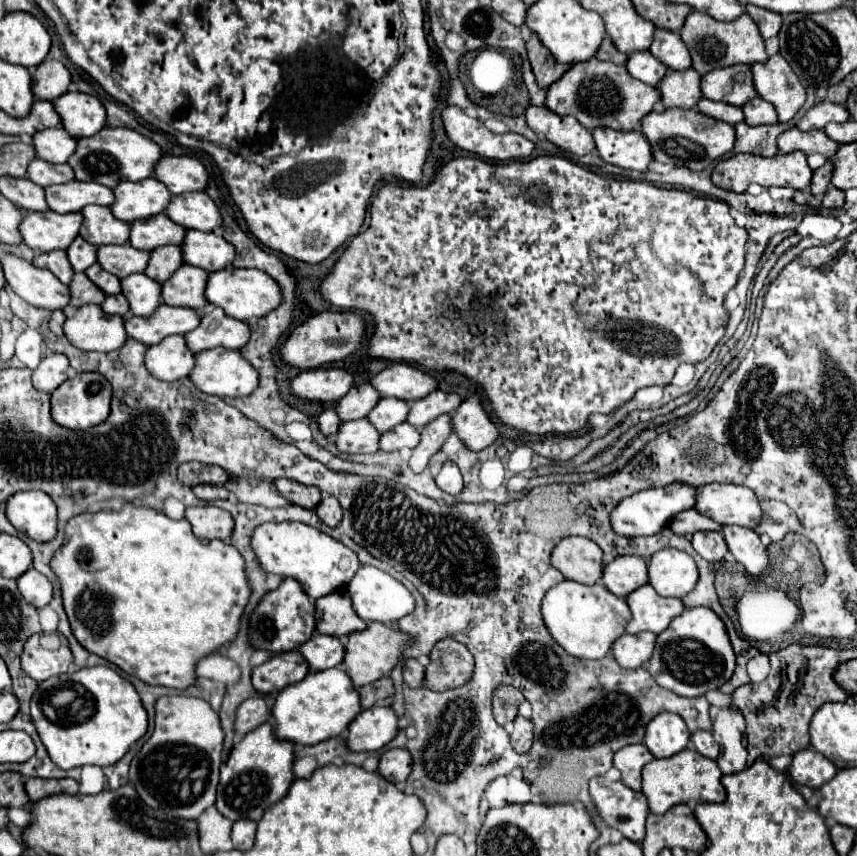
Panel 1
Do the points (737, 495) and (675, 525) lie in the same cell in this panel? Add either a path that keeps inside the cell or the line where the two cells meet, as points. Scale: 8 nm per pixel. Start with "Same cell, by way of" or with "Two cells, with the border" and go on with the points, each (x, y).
Two cells, with the border (693, 509), (696, 509), (702, 516), (707, 516), (710, 520), (717, 522), (720, 526), (723, 527)

